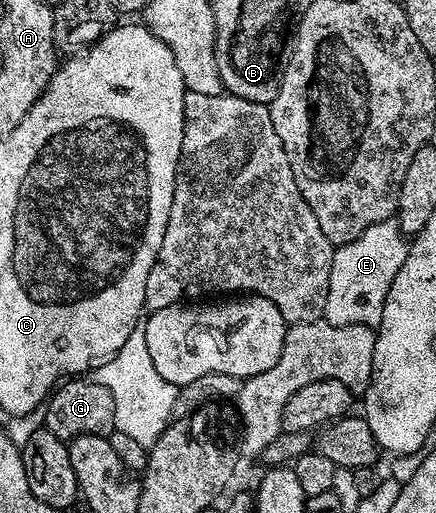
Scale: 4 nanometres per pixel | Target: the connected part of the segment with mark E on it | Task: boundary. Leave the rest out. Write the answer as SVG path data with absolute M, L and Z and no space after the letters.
M393 219L371 225L355 241L342 243L334 250L331 261L329 292L325 306L324 322L331 325L351 325L358 323L374 329L381 326L383 301L395 281L395 273L403 269L403 261L409 255L407 236Z

